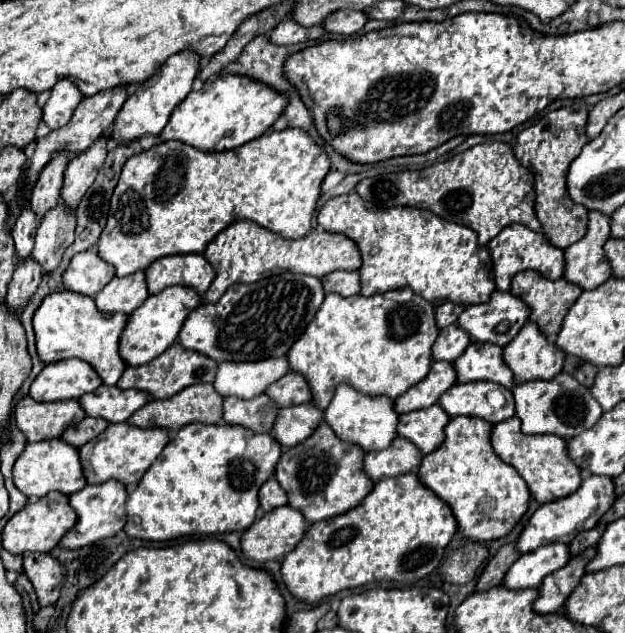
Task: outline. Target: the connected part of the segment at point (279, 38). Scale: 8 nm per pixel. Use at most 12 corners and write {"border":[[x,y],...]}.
{"border":[[287,18],[269,34],[277,46],[317,40],[323,26],[303,28]]}

